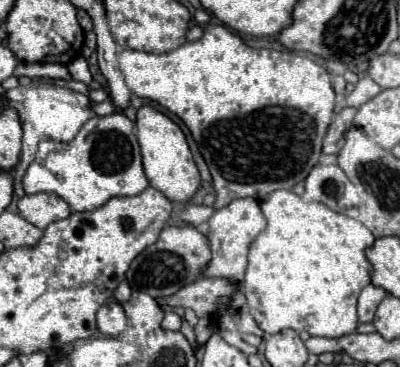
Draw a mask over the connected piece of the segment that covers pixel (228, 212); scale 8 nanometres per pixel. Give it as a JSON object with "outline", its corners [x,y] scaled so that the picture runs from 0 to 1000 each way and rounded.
{"outline":[[[598,540],[598,545],[583,545],[573,561],[543,572],[523,594],[523,632],[518,632],[528,708],[503,747],[518,757],[568,757],[578,774],[598,774],[618,736],[623,665],[658,621],[663,621],[663,594],[638,540]]]}

